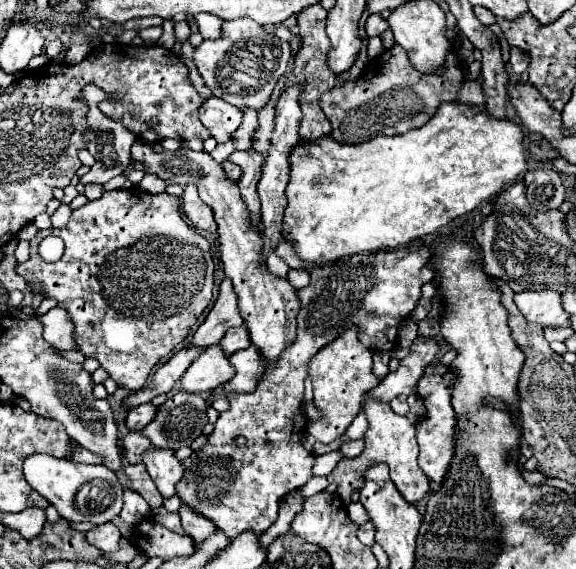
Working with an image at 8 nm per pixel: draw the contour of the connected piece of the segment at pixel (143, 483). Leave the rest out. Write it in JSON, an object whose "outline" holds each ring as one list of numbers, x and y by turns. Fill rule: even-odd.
{"outline":[[123,456,123,472,116,474,124,488,131,488,131,490,143,494,143,498,147,500,147,504,151,508,163,506,163,496,153,486,153,482,151,482,151,478,149,478,143,464,131,466,131,464,127,464,127,460]]}

